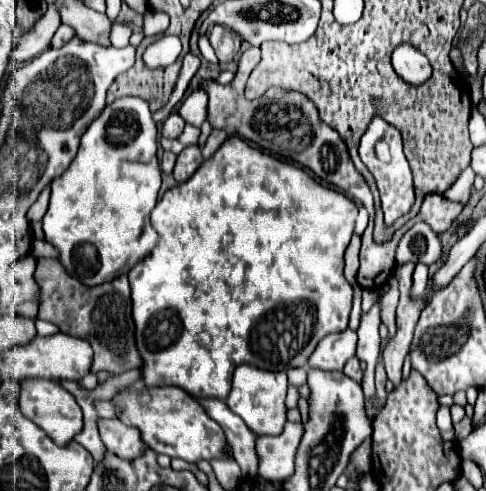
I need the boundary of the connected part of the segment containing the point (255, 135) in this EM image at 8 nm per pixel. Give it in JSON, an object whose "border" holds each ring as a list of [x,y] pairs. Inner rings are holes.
{"border":[[[248,47],[238,57],[238,71],[230,85],[220,85],[216,81],[206,83],[206,91],[210,95],[208,121],[212,123],[212,127],[224,129],[228,135],[240,135],[246,141],[254,143],[256,147],[262,147],[262,151],[272,157],[276,157],[278,153],[278,157],[284,161],[292,159],[294,163],[308,167],[324,183],[346,193],[350,199],[360,201],[366,209],[370,209],[370,219],[374,219],[374,203],[368,183],[356,171],[342,137],[332,127],[320,121],[318,109],[306,95],[290,93],[274,87],[268,93],[264,93],[260,99],[248,101],[244,97],[244,85],[250,75],[250,53],[258,53],[258,51],[260,51],[258,47]],[[296,119],[304,119],[304,121],[296,121]]]}

